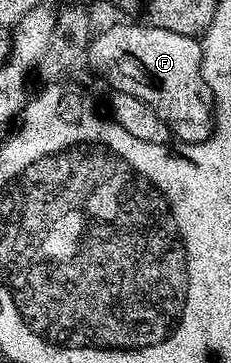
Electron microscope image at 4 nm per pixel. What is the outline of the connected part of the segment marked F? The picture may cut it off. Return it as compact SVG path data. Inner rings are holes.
M142 24L143 26L111 26L108 30L103 30L99 35L96 33L94 37L90 39L89 45L85 50L85 57L87 56L87 62L112 86L112 91L128 94L132 98L144 101L145 104L152 108L153 112L157 114L168 125L172 135L176 139L180 138L180 143L190 144L193 142L203 142L209 135L213 133L213 127L215 125L215 116L213 113L213 99L211 96L211 89L205 84L203 79L203 73L201 72L201 60L203 59L203 47L198 37L190 38L185 36L181 32L169 32L165 28L157 28L150 24Z

